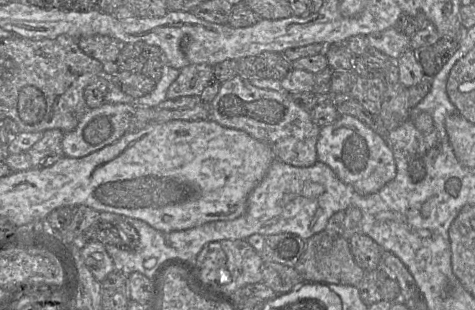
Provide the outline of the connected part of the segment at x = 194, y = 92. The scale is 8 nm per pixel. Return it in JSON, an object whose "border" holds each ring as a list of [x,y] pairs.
{"border":[[[207,64],[189,65],[180,70],[177,79],[168,88],[166,99],[200,96],[214,78],[214,67]]]}

